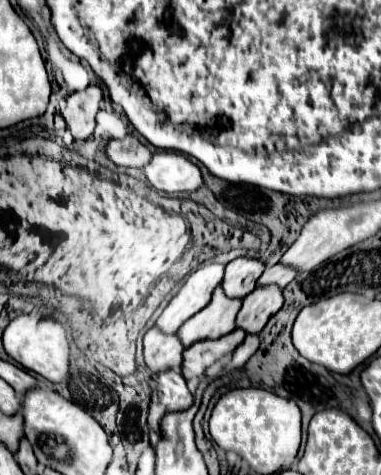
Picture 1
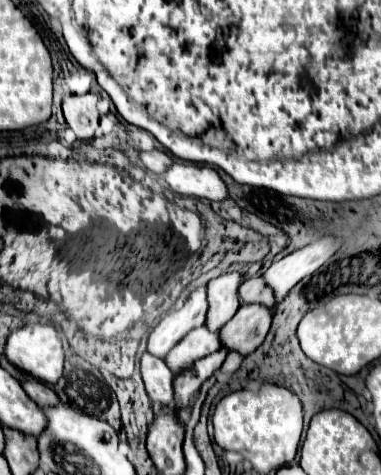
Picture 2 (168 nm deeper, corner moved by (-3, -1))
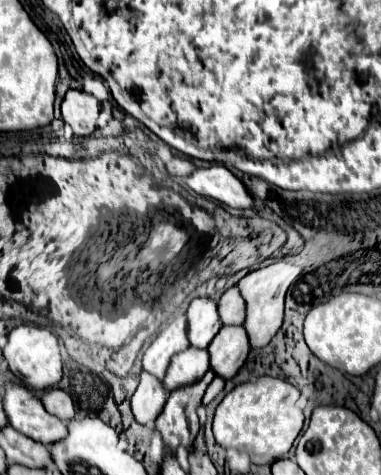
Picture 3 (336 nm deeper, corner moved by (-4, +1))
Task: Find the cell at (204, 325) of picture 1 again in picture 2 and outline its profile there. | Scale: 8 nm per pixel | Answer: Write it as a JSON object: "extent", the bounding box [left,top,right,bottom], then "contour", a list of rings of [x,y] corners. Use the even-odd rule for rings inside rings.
{"extent":[165,323,219,373],"contour":[[[205,323],[197,327],[195,331],[187,333],[165,357],[167,365],[173,369],[173,373],[181,373],[183,369],[191,367],[195,359],[201,359],[205,355],[211,355],[219,349],[219,331],[211,331]]]}

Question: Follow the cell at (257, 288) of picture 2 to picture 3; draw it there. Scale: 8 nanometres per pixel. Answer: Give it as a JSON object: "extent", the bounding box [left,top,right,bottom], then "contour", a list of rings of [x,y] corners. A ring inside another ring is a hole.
{"extent":[218,287,244,325],"contour":[[[230,287],[218,299],[218,313],[222,325],[240,325],[244,321],[244,301],[236,287]]]}

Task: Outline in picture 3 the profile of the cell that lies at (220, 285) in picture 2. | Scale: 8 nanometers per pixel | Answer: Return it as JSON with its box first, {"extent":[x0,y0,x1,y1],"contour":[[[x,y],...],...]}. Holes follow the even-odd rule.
{"extent":[186,299,220,349],"contour":[[[194,299],[186,311],[188,315],[188,341],[196,349],[206,349],[214,335],[220,331],[220,317],[216,313],[216,301]]]}

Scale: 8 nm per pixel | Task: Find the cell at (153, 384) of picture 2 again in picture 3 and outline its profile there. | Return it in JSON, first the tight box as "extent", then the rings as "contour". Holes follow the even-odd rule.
{"extent":[130,371,168,425],"contour":[[[142,371],[140,385],[130,399],[130,407],[132,407],[132,415],[134,415],[136,423],[154,425],[156,417],[162,413],[162,409],[166,405],[166,399],[168,399],[168,391],[164,389],[162,381],[158,381],[154,375]]]}

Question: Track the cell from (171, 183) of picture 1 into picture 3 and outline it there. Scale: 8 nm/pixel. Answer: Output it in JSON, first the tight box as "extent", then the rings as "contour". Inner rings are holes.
{"extent":[186,165,254,209],"contour":[[[212,165],[196,169],[186,177],[186,185],[194,189],[198,195],[216,199],[228,207],[250,209],[254,207],[254,197],[246,189],[246,185],[224,165]]]}

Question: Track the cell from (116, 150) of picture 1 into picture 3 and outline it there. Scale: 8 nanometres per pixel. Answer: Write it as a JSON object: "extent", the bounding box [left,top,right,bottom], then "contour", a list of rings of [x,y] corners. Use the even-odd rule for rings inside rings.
{"extent":[166,157,196,177],"contour":[[[174,157],[172,161],[166,163],[166,169],[170,175],[174,177],[188,177],[188,173],[192,173],[196,167],[190,159],[184,159],[184,157]]]}

